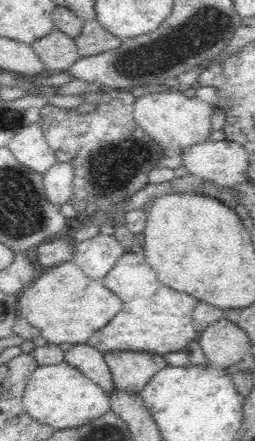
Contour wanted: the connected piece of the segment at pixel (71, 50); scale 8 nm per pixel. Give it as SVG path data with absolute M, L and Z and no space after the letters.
M59 30L33 42L31 47L49 74L68 73L69 68L80 58L74 39Z

